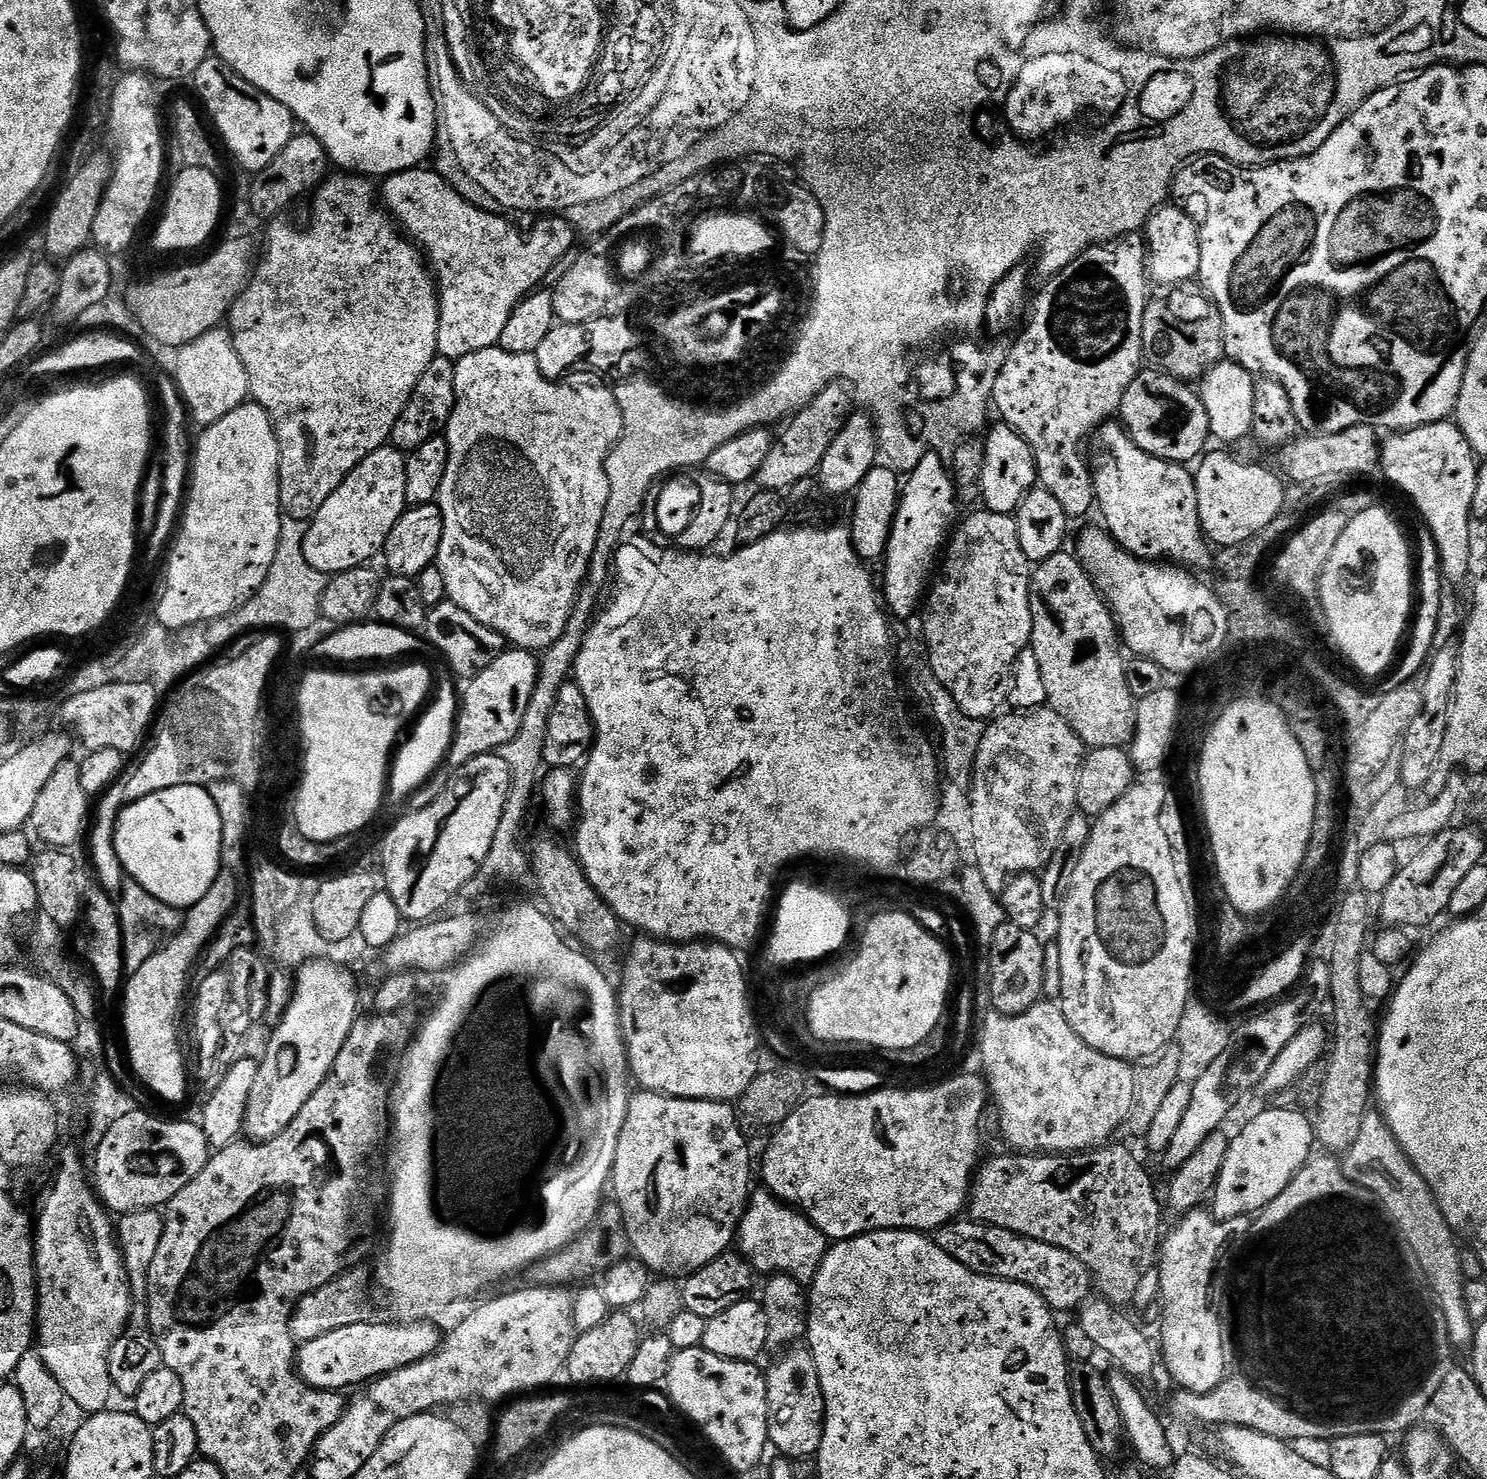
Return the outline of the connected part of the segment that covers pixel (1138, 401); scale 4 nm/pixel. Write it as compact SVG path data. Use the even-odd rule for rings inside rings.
M1141 370L1134 382L1130 382L1118 416L1128 437L1143 452L1185 466L1205 455L1207 444L1210 444L1210 422L1199 395L1188 388L1191 387L1187 383L1155 370Z

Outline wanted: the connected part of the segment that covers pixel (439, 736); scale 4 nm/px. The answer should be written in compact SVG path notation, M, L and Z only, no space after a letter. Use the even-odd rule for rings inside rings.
M439 688L435 689L434 699L423 709L422 715L415 721L415 724L417 724L416 729L412 732L412 737L405 744L403 741L399 745L398 751L391 761L391 795L393 792L394 795L401 796L401 798L411 796L420 785L425 784L430 779L433 775L432 771L439 764L443 765L445 763L450 741L454 735L454 725L457 717L456 711L458 708L458 692L455 692L452 688ZM435 696L436 701L434 701Z

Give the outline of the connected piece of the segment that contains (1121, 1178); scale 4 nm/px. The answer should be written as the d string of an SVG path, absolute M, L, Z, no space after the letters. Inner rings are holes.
M1109 1142L1079 1154L1008 1154L1012 1156L985 1159L968 1193L967 1215L978 1224L1010 1230L1074 1254L1091 1273L1095 1291L1109 1304L1124 1306L1136 1292L1137 1306L1148 1308L1160 1294L1160 1274L1153 1268L1162 1240L1162 1230L1156 1227L1156 1209L1162 1200L1156 1197L1151 1176L1127 1146Z

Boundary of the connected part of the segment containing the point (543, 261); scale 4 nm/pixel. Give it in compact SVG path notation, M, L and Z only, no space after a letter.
M428 166L393 172L383 184L384 189L381 192L379 189L378 196L379 199L380 196L384 199L384 204L388 207L387 215L403 229L409 241L418 245L419 251L430 265L440 301L436 351L453 362L461 360L466 354L497 347L503 327L506 322L510 322L510 314L525 296L531 296L541 285L539 283L571 250L572 243L576 240L577 233L573 225L567 219L552 220L556 218L537 219L540 221L529 230L528 236L523 236L518 229L507 224L509 221L505 217L484 212L464 200L439 173Z

